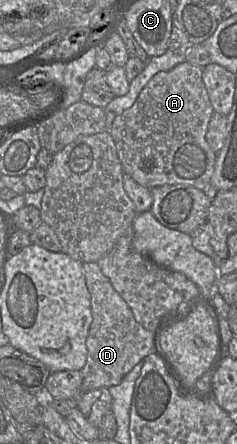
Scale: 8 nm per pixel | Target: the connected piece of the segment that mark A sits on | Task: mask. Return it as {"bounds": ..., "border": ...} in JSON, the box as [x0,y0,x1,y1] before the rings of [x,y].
{"bounds":[109,61,217,190],"border":[[[184,61],[169,71],[158,72],[142,89],[132,107],[114,119],[109,131],[123,172],[138,184],[149,189],[185,184],[209,190],[217,153],[206,138],[214,110],[202,70],[200,66]]]}

